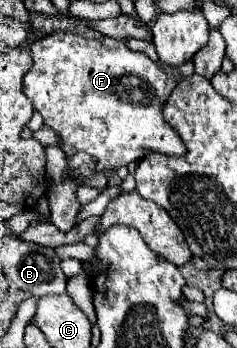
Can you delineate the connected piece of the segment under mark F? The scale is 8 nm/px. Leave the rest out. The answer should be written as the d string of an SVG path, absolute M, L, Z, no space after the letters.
M56 32L36 40L32 46L34 66L24 76L24 94L34 104L34 110L42 114L44 124L54 128L62 136L66 150L70 148L88 152L98 160L96 172L106 168L128 166L134 160L144 158L148 152L162 152L168 156L182 156L184 144L178 134L162 120L162 102L170 96L176 80L166 76L144 52L130 50L124 42L104 38L86 40L82 36Z

